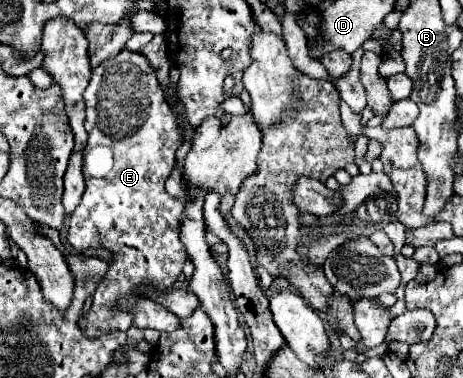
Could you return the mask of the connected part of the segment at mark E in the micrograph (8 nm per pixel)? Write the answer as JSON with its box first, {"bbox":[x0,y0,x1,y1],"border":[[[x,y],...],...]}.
{"bbox":[69,48,185,336],"border":[[[123,48],[115,58],[109,58],[105,62],[101,62],[99,66],[93,68],[93,74],[91,74],[91,82],[89,86],[85,88],[85,94],[83,94],[83,100],[85,100],[85,106],[87,106],[87,118],[85,118],[85,130],[89,132],[89,140],[87,140],[87,146],[83,150],[83,176],[85,176],[85,194],[79,202],[79,206],[75,208],[75,212],[69,216],[69,244],[77,250],[87,250],[87,248],[107,248],[115,254],[115,258],[109,262],[109,272],[105,274],[105,278],[99,282],[95,294],[93,294],[93,306],[89,310],[89,316],[87,318],[79,318],[79,326],[85,330],[85,334],[89,336],[97,336],[97,334],[103,334],[103,332],[113,332],[113,330],[127,330],[131,326],[131,318],[129,314],[113,314],[113,302],[117,302],[117,298],[123,298],[123,296],[131,296],[133,290],[141,284],[141,282],[153,282],[155,286],[159,286],[159,290],[169,290],[175,282],[177,282],[177,274],[181,272],[183,268],[183,262],[185,262],[185,246],[181,242],[181,216],[183,216],[183,210],[185,210],[185,204],[183,200],[179,198],[173,198],[165,192],[165,180],[169,178],[173,166],[175,166],[175,152],[177,148],[185,142],[183,138],[183,132],[179,130],[179,118],[175,116],[175,112],[169,108],[167,100],[165,100],[165,92],[161,90],[157,78],[155,78],[155,70],[149,66],[147,58],[143,58],[141,52],[131,52],[127,48]]]}

